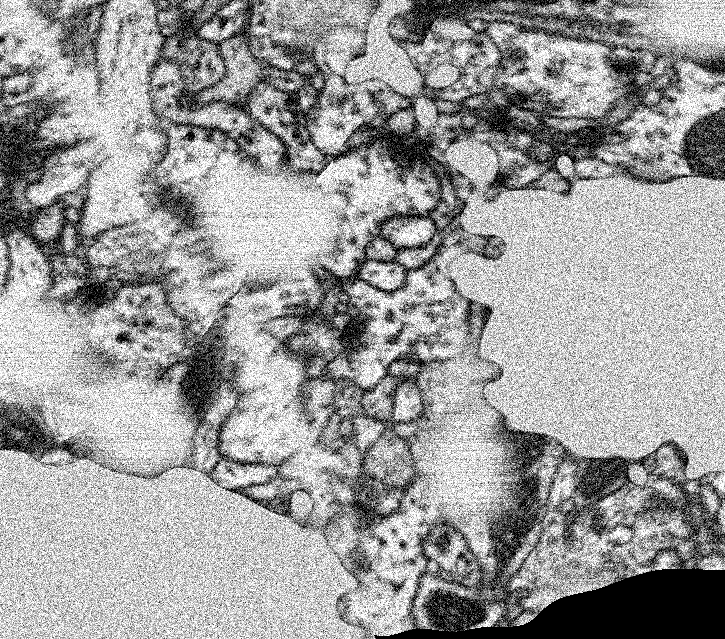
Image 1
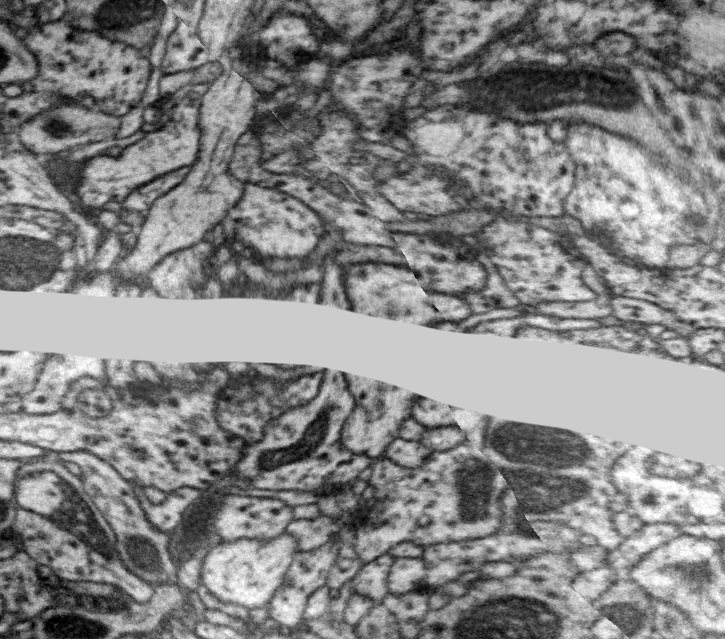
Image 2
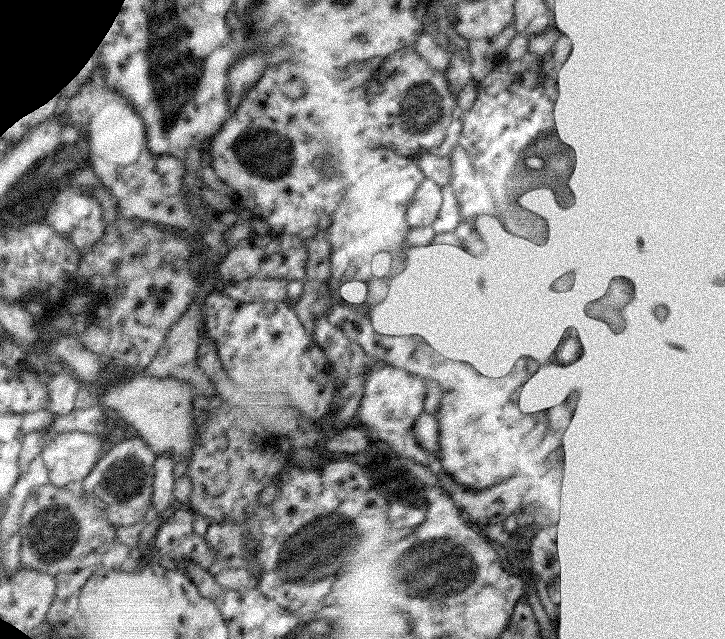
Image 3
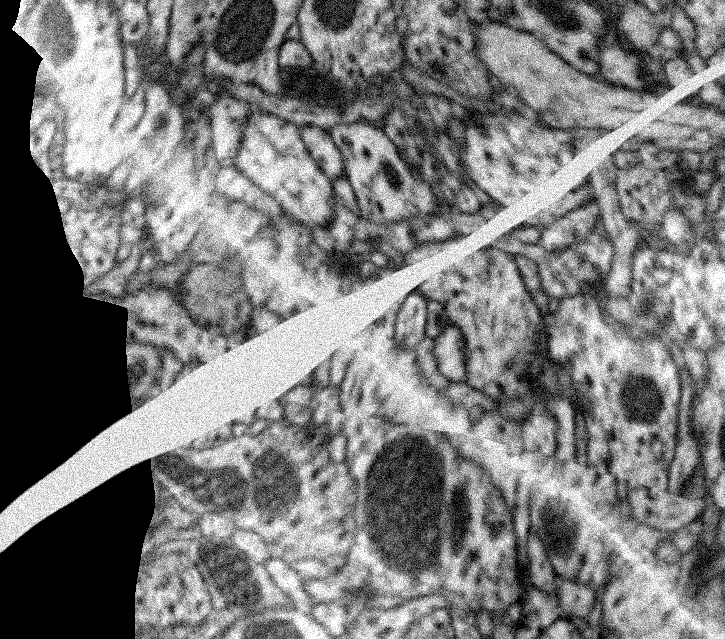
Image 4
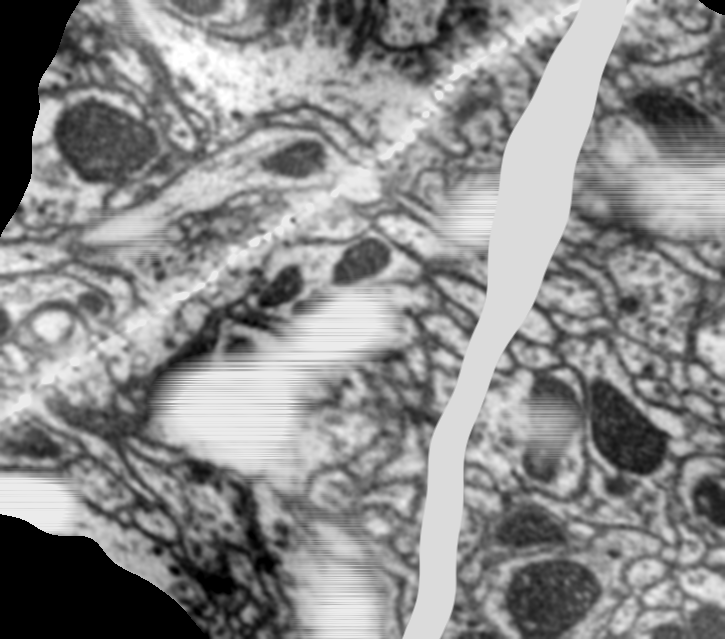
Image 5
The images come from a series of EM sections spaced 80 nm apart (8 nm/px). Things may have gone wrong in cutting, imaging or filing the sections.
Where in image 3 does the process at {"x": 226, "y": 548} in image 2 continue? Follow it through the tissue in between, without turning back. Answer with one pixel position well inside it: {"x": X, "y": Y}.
{"x": 474, "y": 447}

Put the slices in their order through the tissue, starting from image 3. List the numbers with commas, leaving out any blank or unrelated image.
3, 4, 1, 2, 5

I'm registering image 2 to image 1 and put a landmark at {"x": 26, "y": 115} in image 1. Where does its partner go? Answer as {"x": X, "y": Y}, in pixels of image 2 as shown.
{"x": 113, "y": 150}

